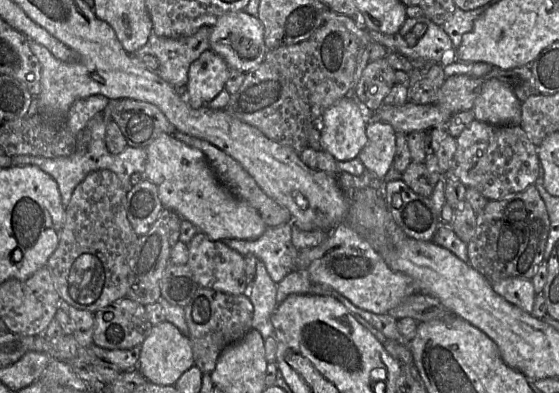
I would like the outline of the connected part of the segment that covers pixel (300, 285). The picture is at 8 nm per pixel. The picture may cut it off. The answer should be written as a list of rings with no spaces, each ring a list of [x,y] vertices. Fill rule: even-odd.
[[[296,268],[286,274],[286,276],[277,283],[277,305],[290,294],[317,294],[332,296],[341,302],[351,313],[357,314],[357,308],[348,298],[329,286],[312,282],[305,272]]]

